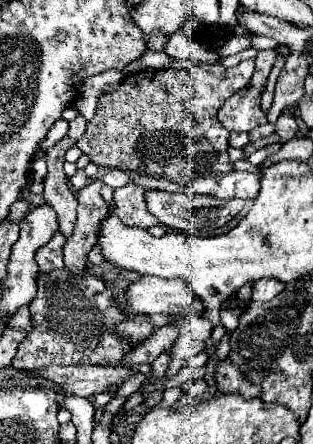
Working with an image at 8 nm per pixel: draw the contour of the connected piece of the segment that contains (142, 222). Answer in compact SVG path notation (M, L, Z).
M128 183L120 189L116 189L114 191L116 215L130 227L148 229L148 227L158 225L158 219L146 209L142 193L144 193L144 189L134 183Z

